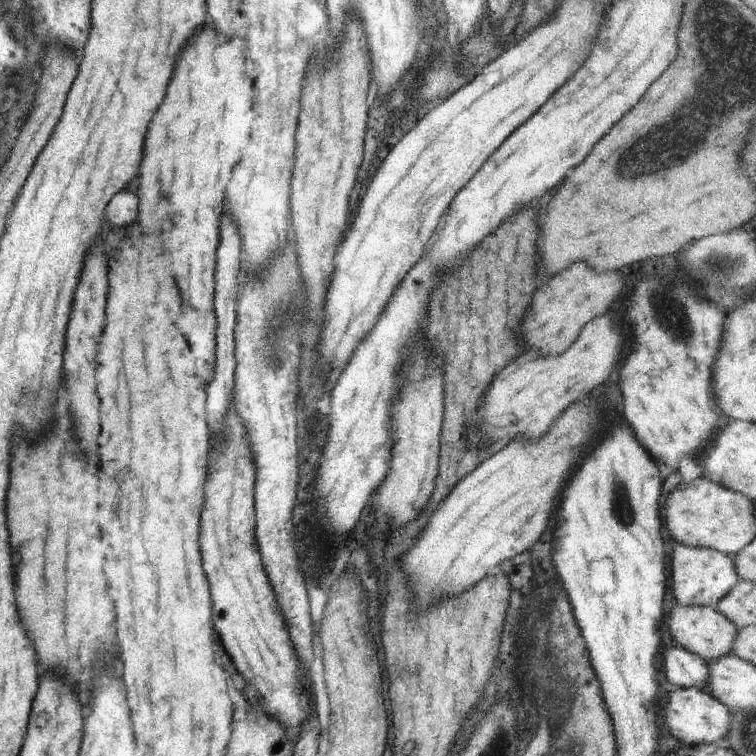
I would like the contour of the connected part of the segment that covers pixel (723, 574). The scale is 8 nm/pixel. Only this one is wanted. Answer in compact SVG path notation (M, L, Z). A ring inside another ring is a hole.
M676 544L672 552L672 582L676 602L684 606L718 608L718 602L736 586L740 579L731 555L709 548Z

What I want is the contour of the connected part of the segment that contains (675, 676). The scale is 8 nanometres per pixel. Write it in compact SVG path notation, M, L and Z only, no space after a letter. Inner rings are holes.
M672 646L664 652L666 682L681 688L694 687L702 691L708 682L708 663L697 654Z

